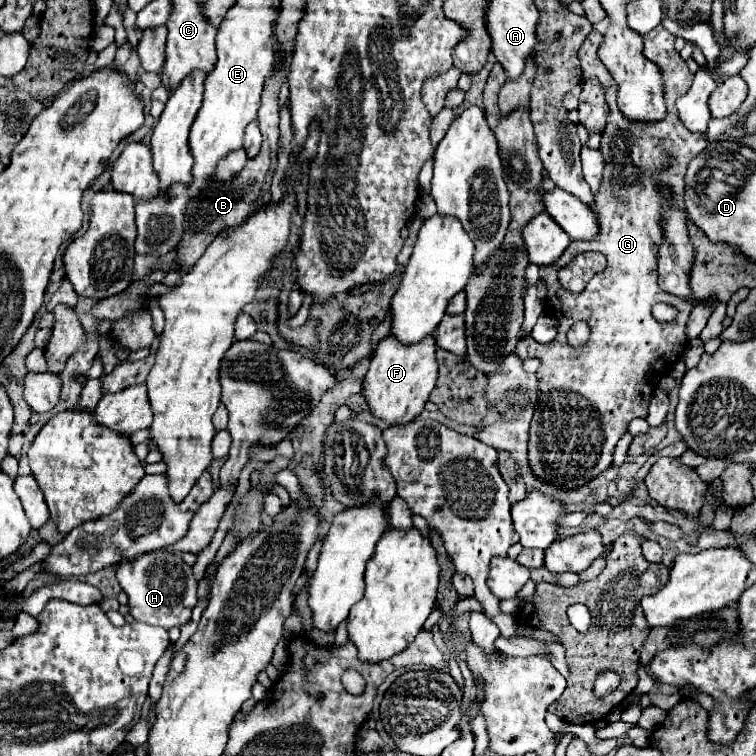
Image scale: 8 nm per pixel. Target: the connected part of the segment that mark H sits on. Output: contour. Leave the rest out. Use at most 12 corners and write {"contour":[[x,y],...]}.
{"contour":[[156,550],[116,564],[130,614],[182,626],[196,606],[192,568]]}

